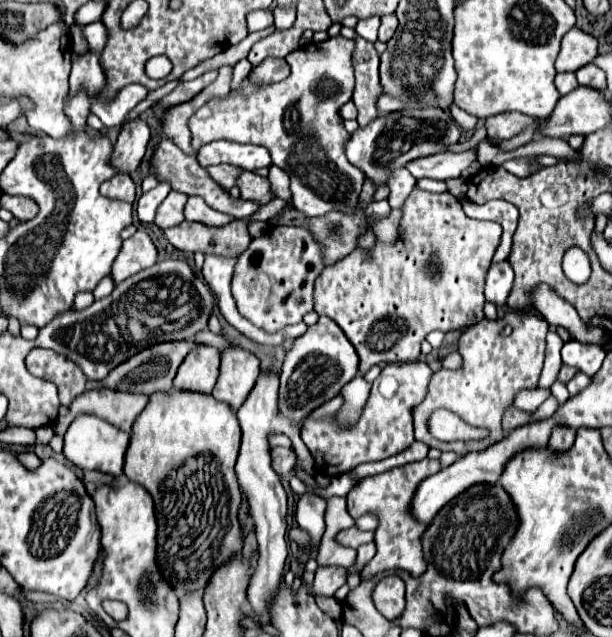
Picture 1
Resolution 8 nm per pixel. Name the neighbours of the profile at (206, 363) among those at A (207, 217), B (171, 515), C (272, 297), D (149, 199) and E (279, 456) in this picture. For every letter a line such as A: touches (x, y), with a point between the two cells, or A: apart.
A: apart
B: touches (191, 390)
C: apart
D: apart
E: apart

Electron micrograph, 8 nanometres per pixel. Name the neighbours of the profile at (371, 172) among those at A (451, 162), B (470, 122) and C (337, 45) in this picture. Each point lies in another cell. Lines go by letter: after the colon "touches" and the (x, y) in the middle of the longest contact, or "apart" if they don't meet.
A: touches (424, 157)
B: touches (455, 122)
C: touches (350, 161)

